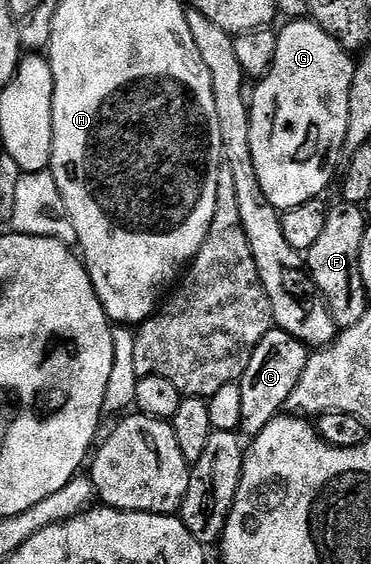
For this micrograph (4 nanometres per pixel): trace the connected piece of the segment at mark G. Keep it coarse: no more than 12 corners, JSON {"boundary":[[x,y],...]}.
{"boundary":[[312,19],[279,29],[249,106],[278,211],[322,196],[354,58]]}

